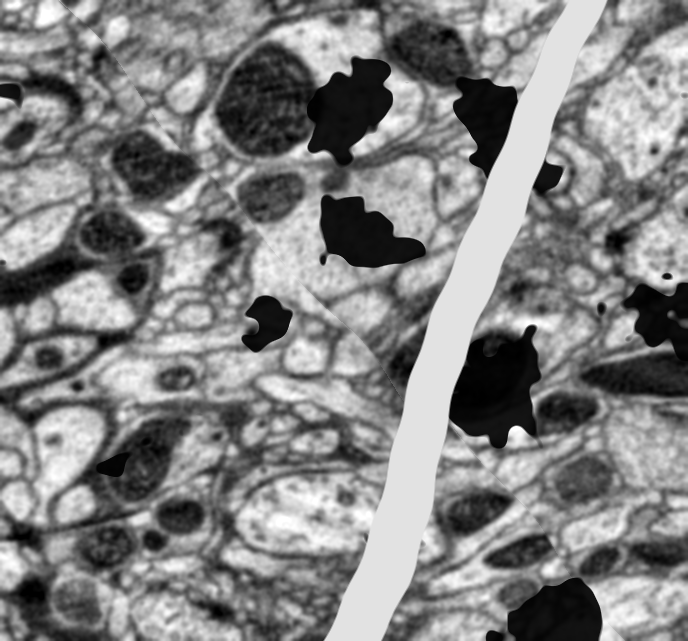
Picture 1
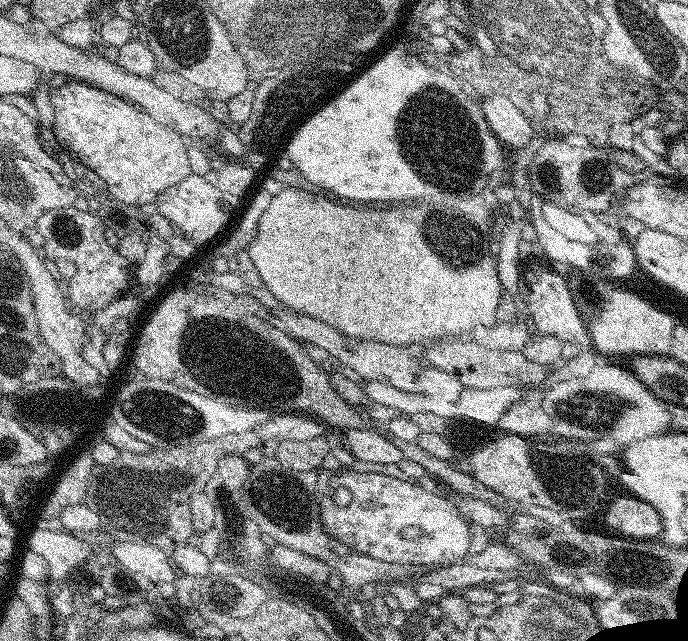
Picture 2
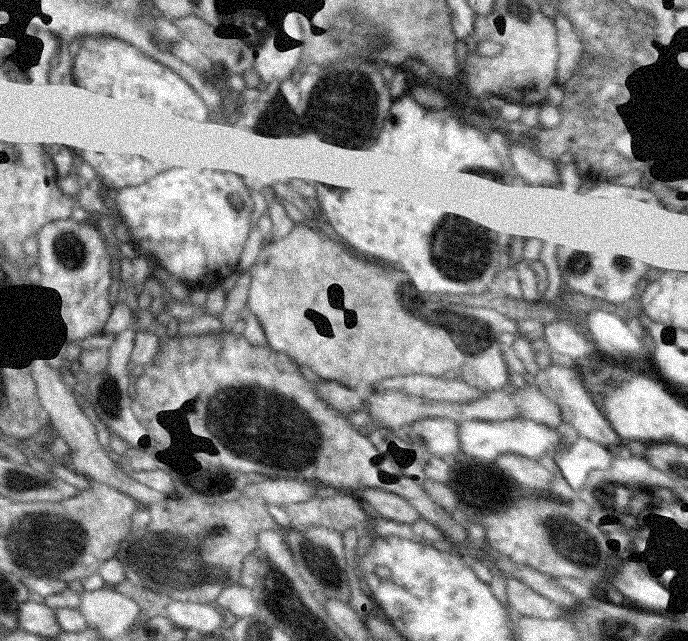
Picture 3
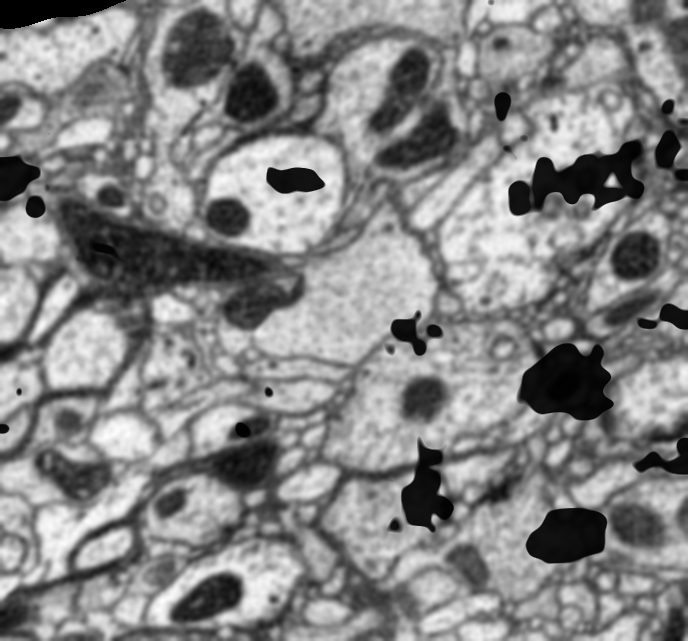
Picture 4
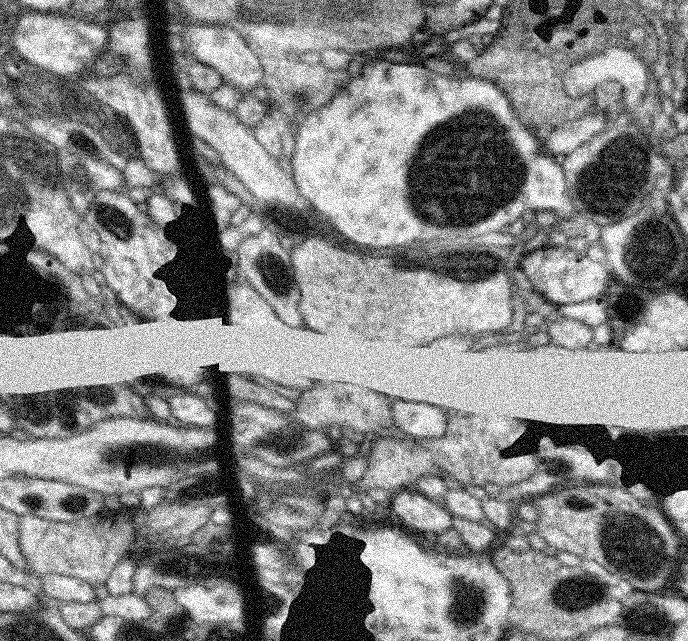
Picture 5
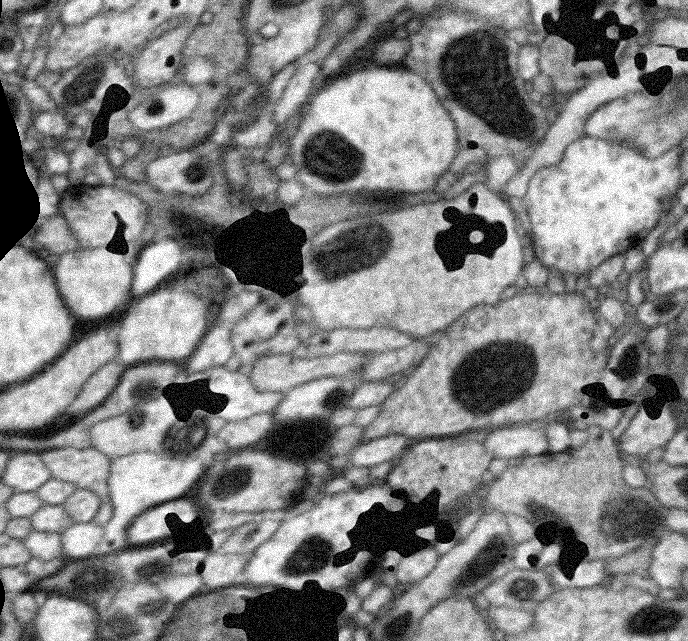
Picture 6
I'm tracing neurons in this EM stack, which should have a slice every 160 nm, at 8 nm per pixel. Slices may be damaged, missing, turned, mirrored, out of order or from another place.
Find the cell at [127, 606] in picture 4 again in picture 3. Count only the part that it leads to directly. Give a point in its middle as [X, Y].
[546, 638]

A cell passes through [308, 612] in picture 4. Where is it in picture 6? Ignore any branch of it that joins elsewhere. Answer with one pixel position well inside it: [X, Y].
[413, 568]

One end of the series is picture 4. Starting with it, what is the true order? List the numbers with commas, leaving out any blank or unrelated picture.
4, 6, 3, 2, 1, 5

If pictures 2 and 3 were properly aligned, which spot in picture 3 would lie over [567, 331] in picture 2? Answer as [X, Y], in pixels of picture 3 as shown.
[590, 418]

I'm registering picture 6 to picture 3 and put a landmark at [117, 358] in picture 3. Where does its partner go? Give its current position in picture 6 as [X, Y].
[628, 317]

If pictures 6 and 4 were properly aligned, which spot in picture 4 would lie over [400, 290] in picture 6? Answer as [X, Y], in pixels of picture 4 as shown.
[311, 327]

